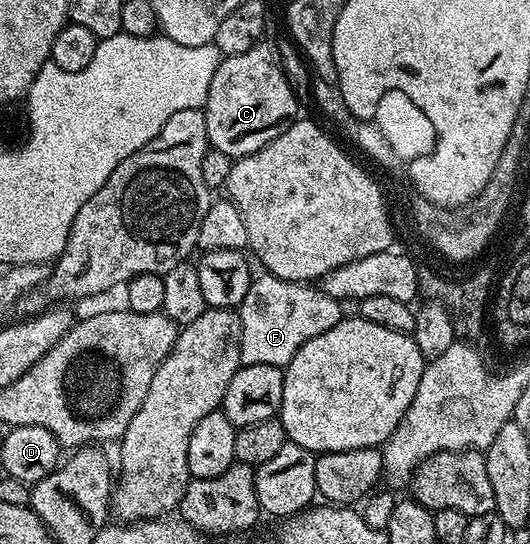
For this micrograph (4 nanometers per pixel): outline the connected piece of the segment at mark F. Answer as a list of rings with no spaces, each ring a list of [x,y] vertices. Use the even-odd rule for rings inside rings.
[[[271,274],[255,277],[239,306],[240,363],[284,368],[318,334],[326,334],[340,320],[339,301],[330,298],[323,287],[306,282],[283,280]]]

